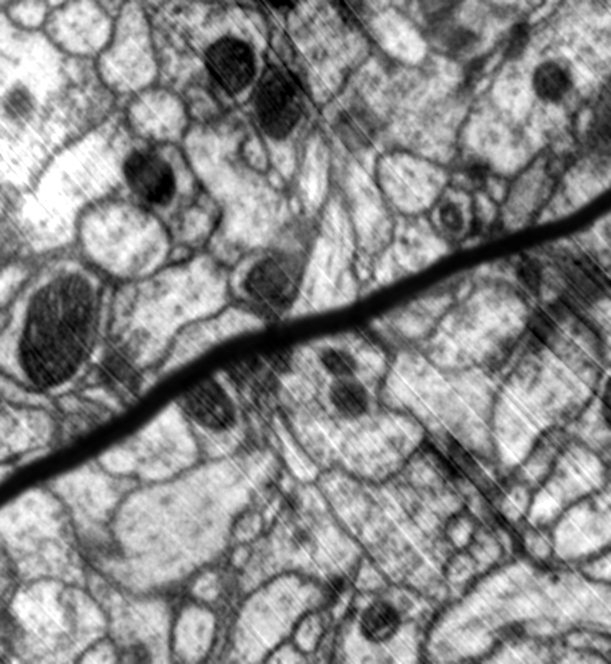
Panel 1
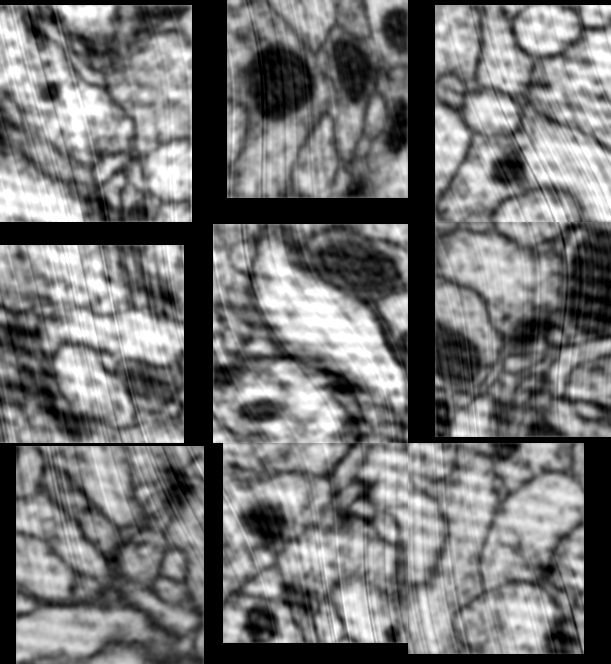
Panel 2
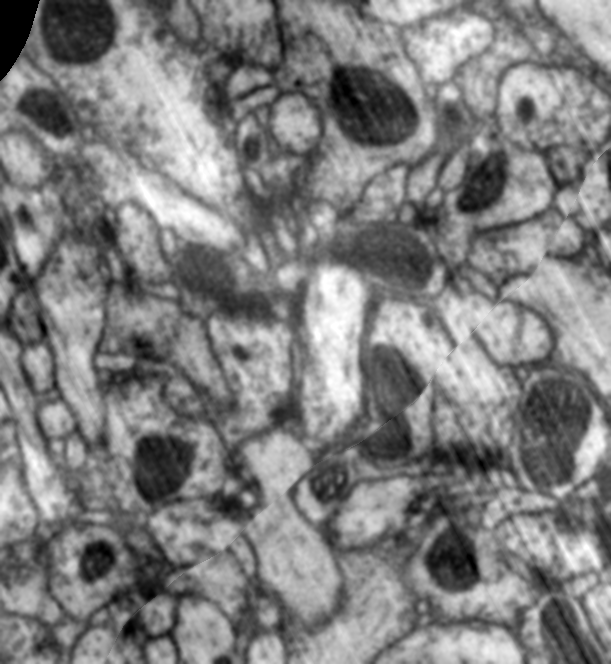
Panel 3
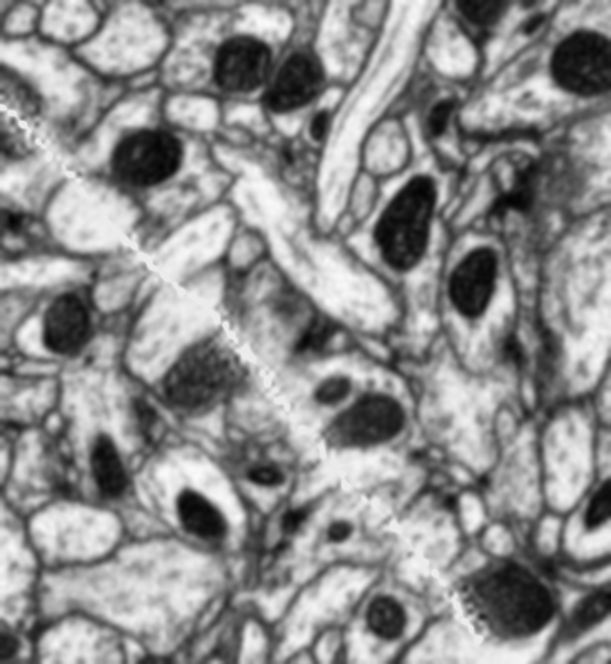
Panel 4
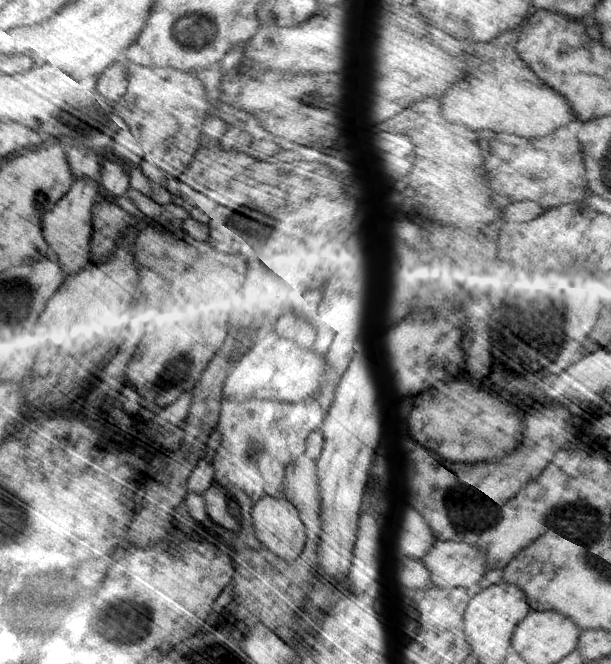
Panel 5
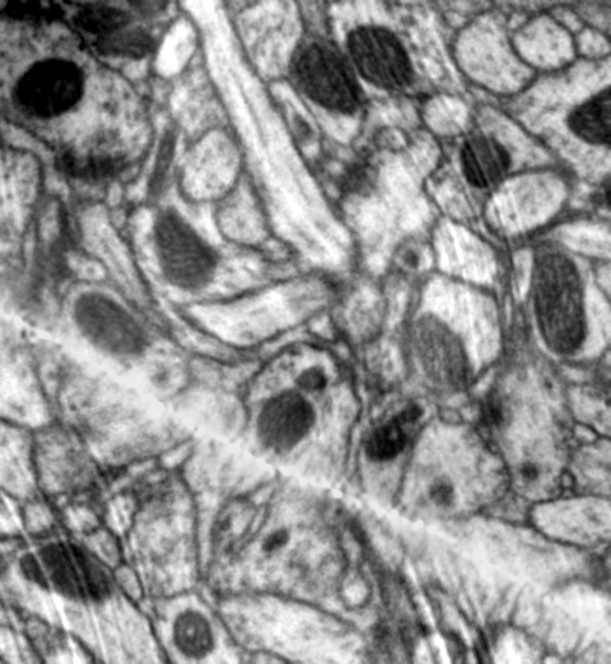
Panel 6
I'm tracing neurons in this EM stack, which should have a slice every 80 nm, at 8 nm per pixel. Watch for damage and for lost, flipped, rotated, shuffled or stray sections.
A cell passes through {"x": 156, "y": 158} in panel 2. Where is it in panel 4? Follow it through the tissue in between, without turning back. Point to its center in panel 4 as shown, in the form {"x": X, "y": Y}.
{"x": 384, "y": 153}

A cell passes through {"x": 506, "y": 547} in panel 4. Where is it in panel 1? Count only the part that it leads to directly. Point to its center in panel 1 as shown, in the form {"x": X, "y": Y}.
{"x": 514, "y": 506}

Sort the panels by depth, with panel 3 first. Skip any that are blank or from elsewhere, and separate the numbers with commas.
3, 2, 1, 5, 6, 4

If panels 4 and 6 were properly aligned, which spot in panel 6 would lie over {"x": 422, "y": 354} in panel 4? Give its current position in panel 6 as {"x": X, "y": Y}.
{"x": 223, "y": 367}

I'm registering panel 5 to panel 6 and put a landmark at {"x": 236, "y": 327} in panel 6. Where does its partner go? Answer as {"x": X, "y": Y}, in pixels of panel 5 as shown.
{"x": 268, "y": 360}

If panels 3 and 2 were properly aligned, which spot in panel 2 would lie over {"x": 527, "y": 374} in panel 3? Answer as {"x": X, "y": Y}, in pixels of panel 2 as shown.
{"x": 567, "y": 241}

